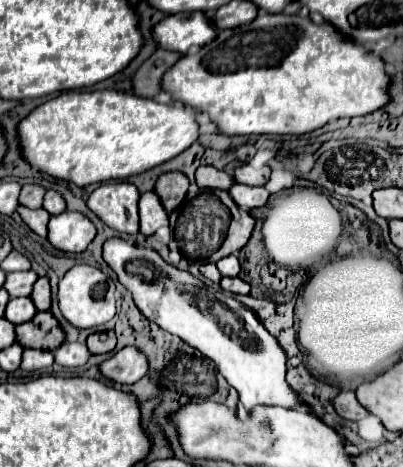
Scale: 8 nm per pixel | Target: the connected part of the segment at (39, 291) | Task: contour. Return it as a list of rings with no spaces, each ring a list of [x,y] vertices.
[[[41,276],[41,278],[35,282],[31,300],[33,300],[33,304],[37,306],[37,310],[49,310],[49,308],[51,308],[51,284],[49,284],[49,278]]]

